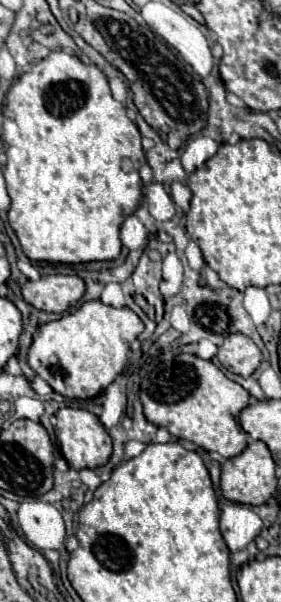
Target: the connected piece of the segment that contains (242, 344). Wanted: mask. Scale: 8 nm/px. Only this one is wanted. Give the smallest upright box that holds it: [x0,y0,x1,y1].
[218,334,262,376]

